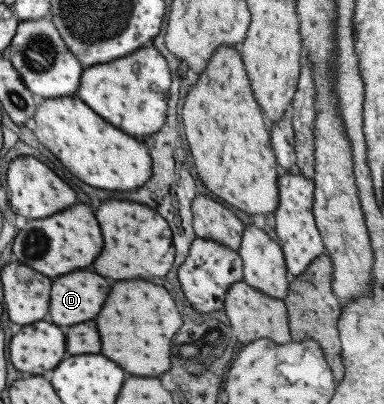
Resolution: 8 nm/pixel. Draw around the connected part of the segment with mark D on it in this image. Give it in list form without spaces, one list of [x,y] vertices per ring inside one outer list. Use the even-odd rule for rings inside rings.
[[[89,271],[61,275],[51,283],[49,319],[55,325],[73,325],[93,319],[109,291],[109,283]]]

